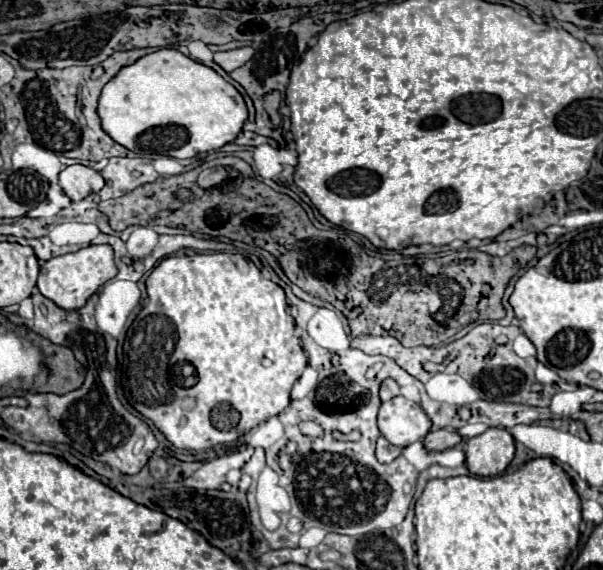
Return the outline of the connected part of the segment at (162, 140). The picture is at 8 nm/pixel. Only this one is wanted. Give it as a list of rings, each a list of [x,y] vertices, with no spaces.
[[[160,48],[124,66],[112,80],[108,80],[108,84],[104,84],[96,110],[104,132],[114,142],[146,158],[156,154],[172,158],[192,158],[200,152],[218,150],[224,144],[232,142],[248,120],[246,102],[230,82],[226,82],[214,68],[196,62],[172,48]]]

